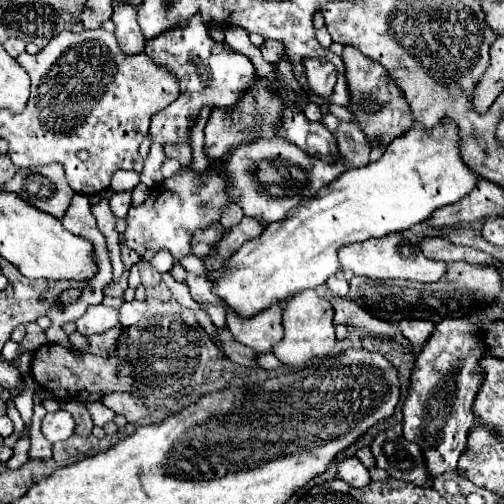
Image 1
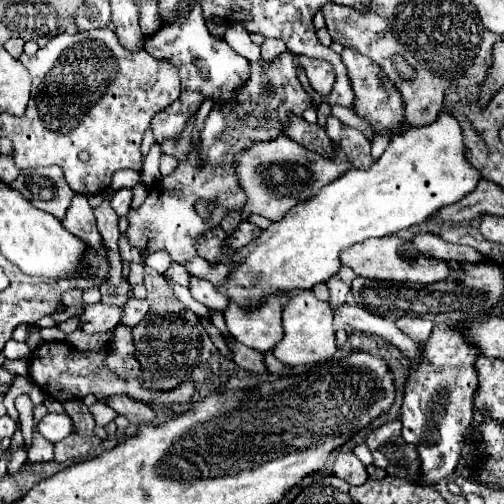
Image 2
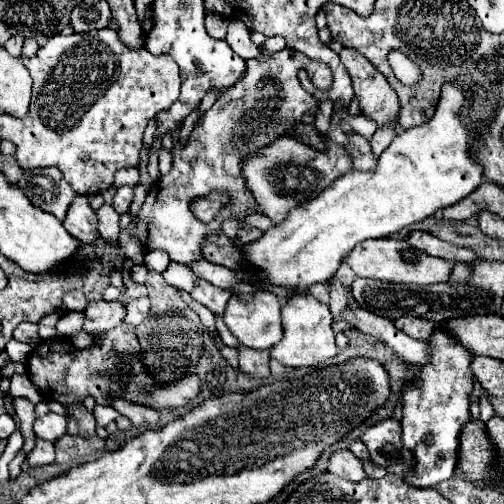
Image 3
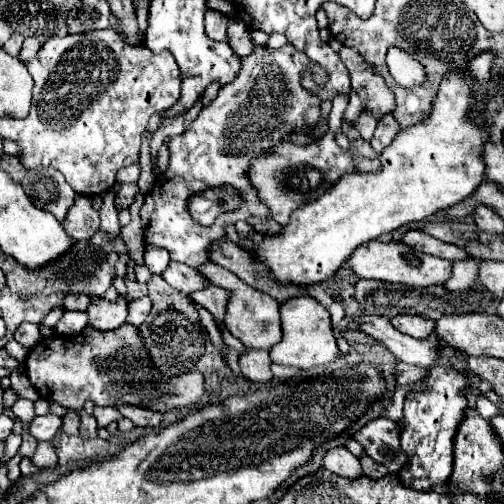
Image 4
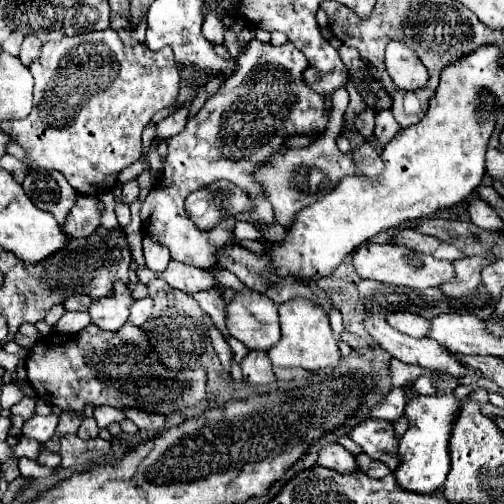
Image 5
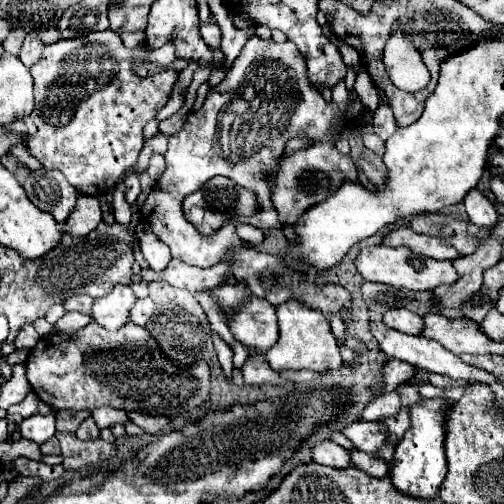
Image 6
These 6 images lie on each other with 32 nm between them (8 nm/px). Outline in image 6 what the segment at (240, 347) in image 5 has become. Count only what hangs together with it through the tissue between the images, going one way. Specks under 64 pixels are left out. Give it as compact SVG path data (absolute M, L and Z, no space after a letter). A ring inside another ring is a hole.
M234 340L231 346L234 354L233 365L235 368L240 369L246 361L246 358L248 358L248 350L243 344L241 344L237 340Z

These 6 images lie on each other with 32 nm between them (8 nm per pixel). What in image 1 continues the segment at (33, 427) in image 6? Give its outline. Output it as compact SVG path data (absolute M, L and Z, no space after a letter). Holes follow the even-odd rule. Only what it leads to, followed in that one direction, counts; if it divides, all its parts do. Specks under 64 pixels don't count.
M58 410L54 414L46 414L42 422L42 434L54 444L68 440L74 434L74 418L66 410Z

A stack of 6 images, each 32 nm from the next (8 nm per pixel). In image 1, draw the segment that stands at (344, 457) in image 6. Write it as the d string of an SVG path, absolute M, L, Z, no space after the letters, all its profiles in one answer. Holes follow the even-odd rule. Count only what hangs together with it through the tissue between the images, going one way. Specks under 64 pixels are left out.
M358 458L342 460L338 464L338 478L342 478L344 482L348 482L354 488L364 488L364 486L368 486L372 482L368 468L364 468Z

